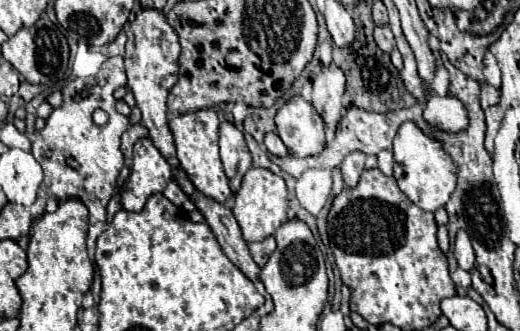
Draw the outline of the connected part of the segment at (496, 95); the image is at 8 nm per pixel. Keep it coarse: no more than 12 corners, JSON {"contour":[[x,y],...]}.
{"contour":[[482,84],[482,108],[496,106],[500,102],[500,92]]}

